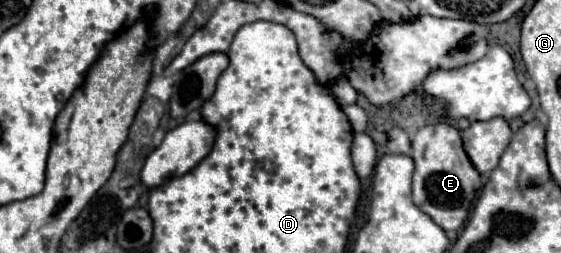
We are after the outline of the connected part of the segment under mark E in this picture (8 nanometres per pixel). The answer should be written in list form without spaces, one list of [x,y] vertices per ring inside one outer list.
[[[448,122],[420,128],[412,138],[412,158],[416,162],[416,170],[412,176],[414,204],[446,232],[460,230],[468,216],[468,208],[482,188],[482,178],[476,168],[472,168],[472,162],[464,152],[460,132]]]

